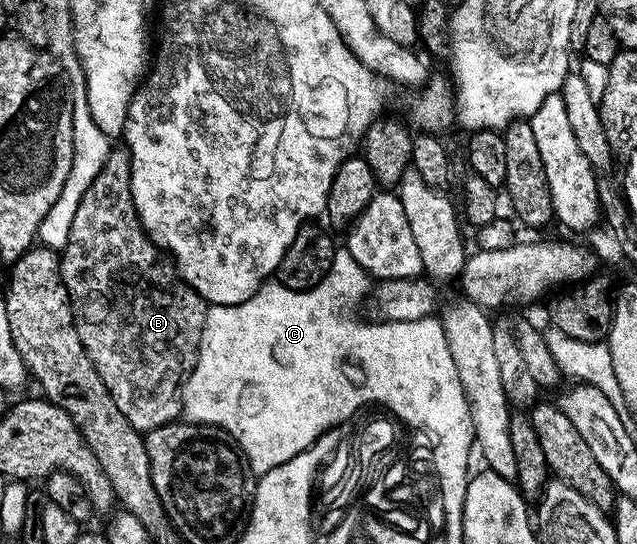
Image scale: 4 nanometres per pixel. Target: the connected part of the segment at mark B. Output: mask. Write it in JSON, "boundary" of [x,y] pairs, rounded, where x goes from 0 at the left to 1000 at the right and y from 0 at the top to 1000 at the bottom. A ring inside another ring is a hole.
{"boundary":[[[176,274],[165,303],[159,303],[159,318],[152,318],[152,325],[146,325],[146,340],[140,340],[140,347],[133,347],[133,362],[127,362],[127,377],[121,377],[121,393],[115,397],[115,414],[108,421],[108,443],[96,463],[93,493],[118,566],[127,627],[133,634],[159,700],[165,700],[165,715],[171,715],[184,752],[190,752],[190,759],[196,759],[196,774],[203,774],[203,781],[214,785],[220,796],[239,792],[261,778],[276,776],[287,754],[287,735],[283,732],[287,706],[303,686],[303,678],[309,671],[312,636],[319,632],[319,607],[325,588],[327,559],[320,557],[319,548],[284,511],[275,494],[273,482],[257,474],[251,456],[245,454],[235,436],[224,426],[224,415],[215,399],[215,384],[209,377],[209,362],[206,360],[206,301],[198,276]]]}

